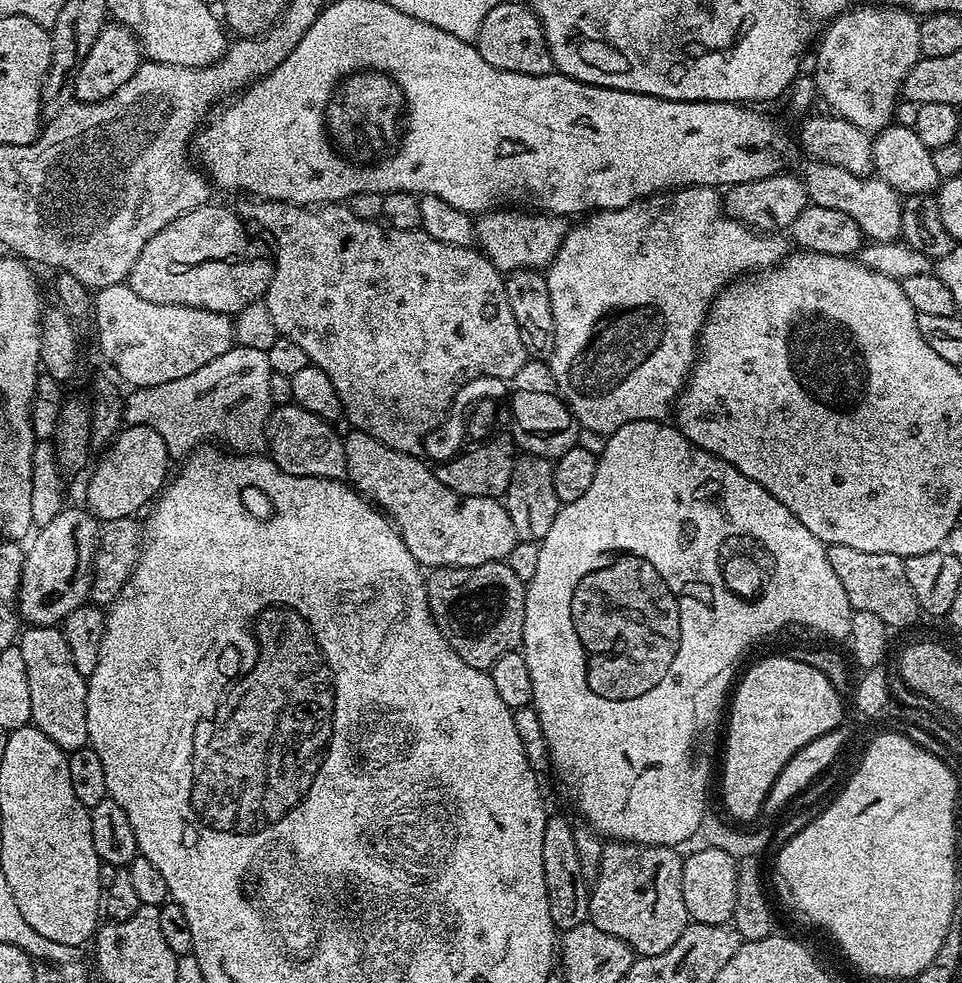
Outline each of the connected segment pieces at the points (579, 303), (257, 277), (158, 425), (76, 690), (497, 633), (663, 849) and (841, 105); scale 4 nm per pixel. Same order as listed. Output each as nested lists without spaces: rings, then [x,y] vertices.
[[[690,186],[689,188],[669,190],[655,196],[646,196],[643,200],[636,200],[625,208],[597,210],[585,215],[576,223],[569,227],[554,262],[546,269],[550,306],[554,310],[554,326],[556,327],[556,345],[550,361],[552,377],[556,379],[556,387],[560,395],[564,397],[564,403],[571,408],[580,428],[611,434],[630,422],[667,421],[673,415],[676,402],[679,400],[681,392],[684,391],[684,385],[692,375],[692,365],[698,359],[698,337],[701,330],[704,329],[704,320],[708,316],[708,311],[712,309],[713,300],[729,284],[739,281],[749,274],[755,274],[779,264],[789,255],[789,241],[785,237],[785,241],[780,237],[783,235],[757,232],[755,228],[745,226],[741,220],[730,218],[724,212],[721,193],[710,186]]]
[[[209,202],[182,214],[178,218],[174,218],[174,222],[170,222],[170,226],[158,230],[158,234],[154,234],[154,238],[150,238],[150,242],[146,242],[146,246],[142,246],[142,254],[138,254],[138,262],[134,262],[134,266],[128,275],[126,283],[132,287],[134,294],[138,294],[138,298],[146,298],[146,302],[158,302],[162,306],[194,306],[202,310],[214,310],[218,314],[226,314],[231,317],[243,313],[246,306],[257,303],[267,292],[272,281],[274,260],[269,253],[267,256],[262,249],[256,248],[255,242],[244,233],[244,228],[246,229],[245,221],[241,220],[231,207],[228,208],[223,208],[222,205],[215,204],[215,202]]]
[[[236,344],[226,354],[214,358],[214,361],[208,362],[206,366],[185,378],[174,379],[162,386],[133,389],[124,400],[124,420],[127,425],[144,425],[158,431],[166,443],[169,457],[174,460],[187,457],[200,445],[210,441],[224,442],[226,444],[223,445],[238,454],[258,454],[267,445],[266,425],[274,408],[270,398],[272,374],[267,352],[247,344]]]
[[[28,626],[19,633],[18,646],[26,662],[26,682],[30,682],[30,710],[35,731],[41,732],[46,740],[64,754],[85,747],[88,744],[86,730],[88,682],[85,676],[78,674],[78,666],[70,654],[70,646],[66,642],[63,631],[56,626]]]
[[[495,560],[482,566],[433,568],[427,573],[426,583],[434,622],[462,662],[491,670],[502,654],[515,652],[523,645],[526,586],[507,562]]]
[[[608,842],[603,845],[601,868],[597,880],[591,883],[588,898],[588,920],[598,930],[622,938],[637,957],[657,956],[686,930],[690,917],[682,898],[682,870],[684,862],[675,847],[653,844]]]
[[[872,4],[853,6],[823,29],[819,37],[820,49],[816,52],[816,90],[819,99],[829,104],[831,111],[846,122],[854,122],[862,131],[875,134],[893,123],[896,112],[896,99],[902,96],[906,74],[920,59],[920,20],[913,13],[895,6],[875,8]]]

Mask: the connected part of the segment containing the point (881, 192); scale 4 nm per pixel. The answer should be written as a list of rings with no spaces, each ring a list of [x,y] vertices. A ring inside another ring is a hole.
[[[808,162],[802,171],[802,179],[811,203],[830,206],[830,210],[842,210],[842,214],[850,214],[850,218],[858,222],[869,241],[890,244],[901,239],[898,193],[878,178],[855,176],[833,164]]]

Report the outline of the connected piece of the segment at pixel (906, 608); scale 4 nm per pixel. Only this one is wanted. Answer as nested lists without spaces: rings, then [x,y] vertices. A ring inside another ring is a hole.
[[[833,544],[827,545],[827,550],[830,566],[838,582],[842,582],[842,590],[846,590],[846,598],[850,598],[853,610],[882,618],[882,622],[892,630],[908,628],[916,619],[921,619],[922,613],[914,598],[914,590],[910,590],[901,557],[894,554],[866,554],[866,550]]]

